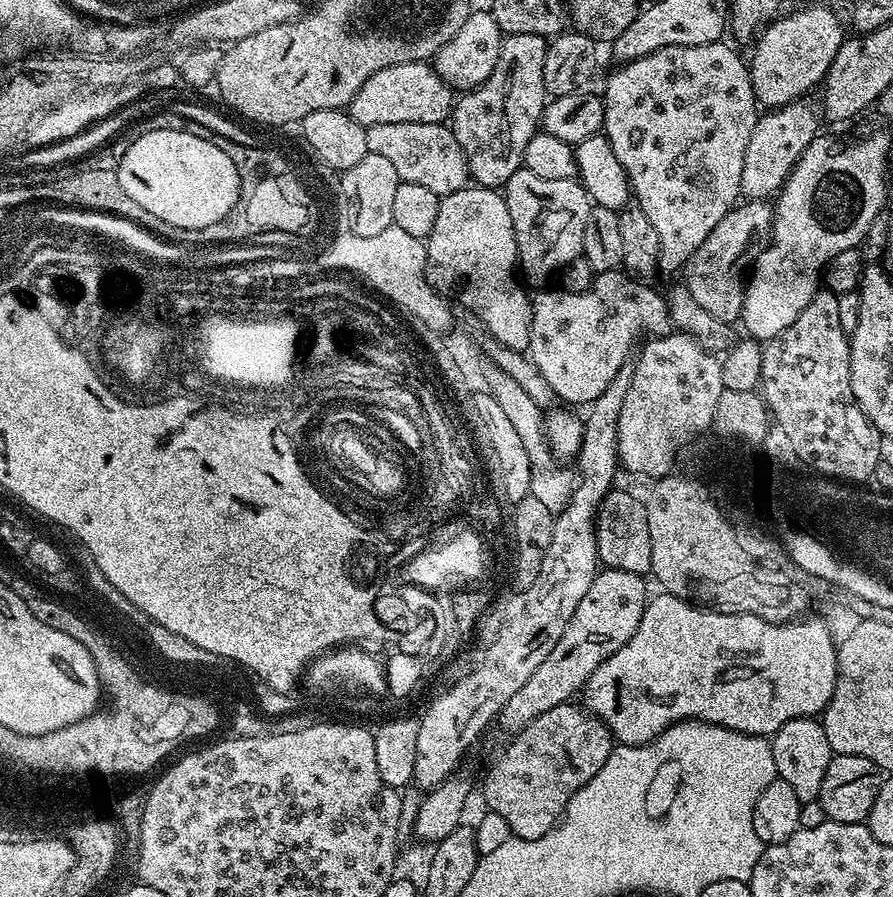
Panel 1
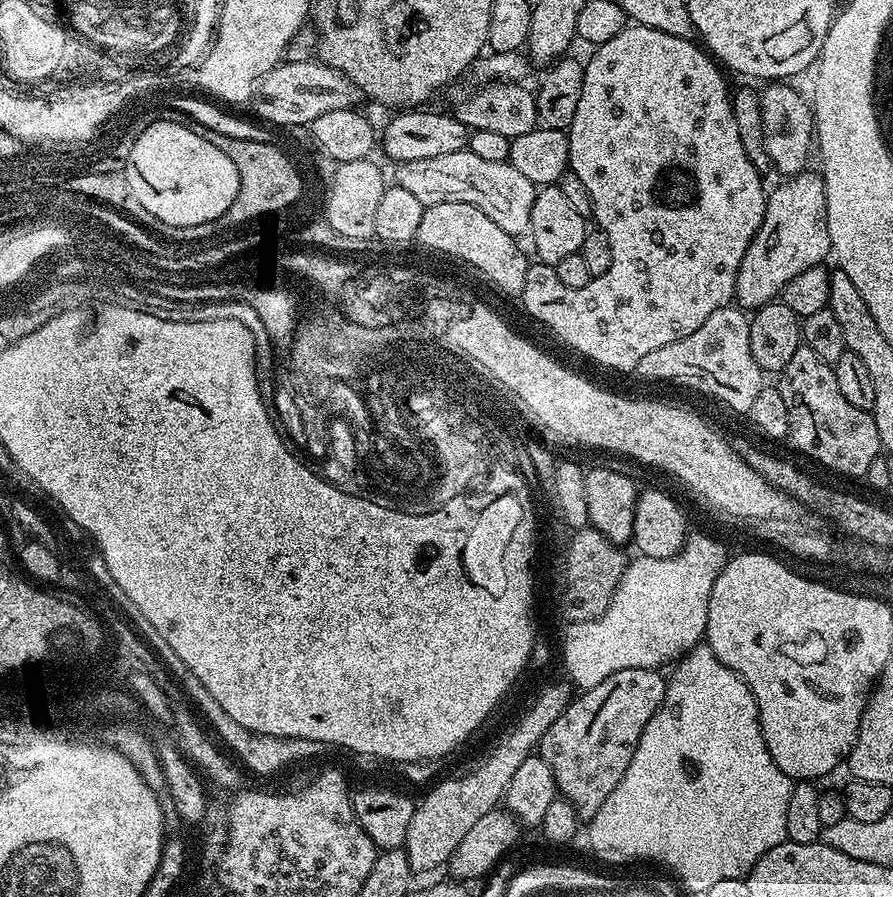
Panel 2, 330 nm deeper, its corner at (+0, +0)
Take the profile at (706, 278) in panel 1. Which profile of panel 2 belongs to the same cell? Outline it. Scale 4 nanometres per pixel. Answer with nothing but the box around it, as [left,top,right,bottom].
[734,170,832,310]

